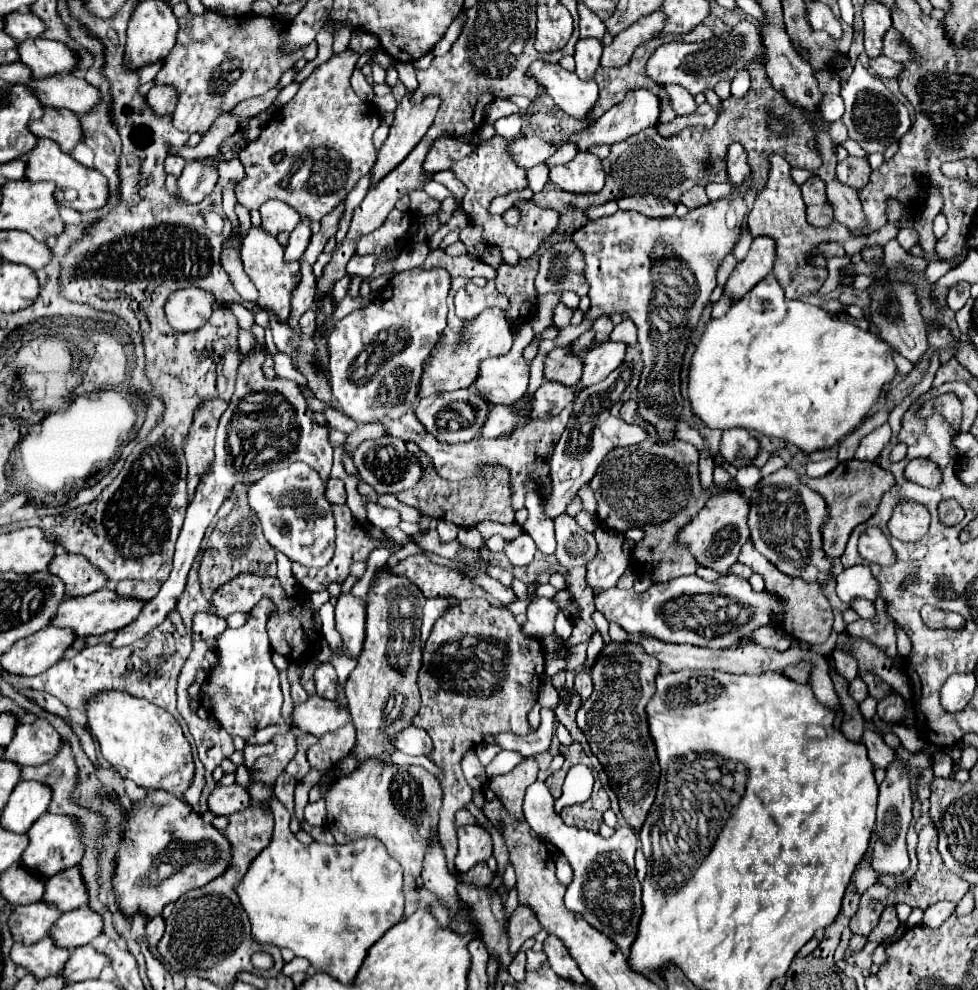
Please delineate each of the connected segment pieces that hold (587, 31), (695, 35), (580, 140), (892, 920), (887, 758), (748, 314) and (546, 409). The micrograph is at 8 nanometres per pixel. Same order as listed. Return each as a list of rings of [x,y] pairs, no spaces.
[[[578,7],[578,13],[580,13],[580,39],[594,37],[594,39],[602,41],[604,33],[606,33],[606,27],[600,21],[600,17],[594,15],[592,11],[588,11],[586,7]]]
[[[700,24],[690,33],[683,35],[683,41],[686,43],[695,43],[708,40],[712,37],[713,32],[711,29],[704,24]]]
[[[638,89],[638,91],[630,91],[622,103],[614,105],[610,111],[606,111],[600,119],[596,119],[592,125],[588,125],[584,131],[580,131],[580,135],[574,135],[572,139],[568,139],[570,143],[576,143],[580,151],[586,151],[590,145],[602,145],[602,143],[618,143],[624,141],[632,135],[638,135],[642,129],[656,125],[660,119],[660,99],[648,91],[648,89]]]
[[[888,905],[888,907],[884,909],[882,917],[880,917],[880,923],[878,923],[878,927],[872,931],[872,935],[870,935],[870,941],[874,941],[874,943],[880,943],[882,939],[886,939],[886,937],[894,935],[894,933],[896,933],[896,929],[898,929],[898,917],[896,917],[896,911],[894,911],[894,907],[892,907],[892,905]]]
[[[866,729],[862,741],[864,741],[866,749],[868,749],[868,757],[872,759],[872,763],[874,763],[876,767],[886,769],[886,767],[890,767],[890,765],[896,761],[896,751],[890,749],[890,747],[882,741],[882,735],[880,735],[880,733]]]
[[[768,275],[752,291],[748,291],[748,295],[744,295],[740,301],[732,303],[730,311],[724,317],[708,321],[700,343],[696,345],[696,353],[694,353],[692,365],[690,365],[688,391],[690,391],[692,411],[712,429],[726,431],[726,429],[742,427],[742,429],[748,429],[748,431],[758,431],[758,433],[768,435],[768,437],[784,439],[784,441],[796,445],[804,455],[810,455],[814,451],[818,451],[818,449],[830,449],[832,445],[840,443],[846,435],[850,435],[860,423],[864,423],[866,415],[876,405],[882,389],[894,381],[894,375],[896,375],[894,353],[898,353],[896,347],[890,347],[886,341],[876,337],[872,331],[864,331],[864,329],[860,329],[860,327],[856,327],[856,325],[852,325],[848,321],[838,319],[836,313],[824,311],[822,307],[816,307],[816,305],[810,305],[810,303],[784,299],[782,287],[776,283],[776,279],[772,275]]]
[[[544,381],[534,393],[532,419],[558,415],[566,405],[572,403],[572,399],[574,399],[572,387],[564,387],[562,383],[554,383],[554,381]]]

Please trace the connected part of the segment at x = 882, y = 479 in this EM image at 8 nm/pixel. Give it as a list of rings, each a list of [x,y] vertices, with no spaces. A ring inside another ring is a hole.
[[[858,459],[838,463],[838,467],[834,471],[830,471],[824,477],[818,477],[818,479],[802,475],[800,481],[806,487],[812,487],[812,491],[820,493],[824,497],[824,501],[826,501],[828,521],[822,527],[822,549],[824,549],[828,559],[836,559],[836,557],[840,557],[844,553],[852,529],[856,525],[864,523],[876,511],[876,507],[878,507],[878,503],[880,503],[880,499],[882,499],[882,495],[886,491],[896,487],[896,479],[894,479],[892,471],[882,469],[876,463],[858,461]]]

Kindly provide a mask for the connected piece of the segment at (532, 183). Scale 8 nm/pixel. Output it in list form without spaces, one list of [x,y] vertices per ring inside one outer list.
[[[540,163],[532,169],[528,169],[528,187],[534,193],[540,193],[544,185],[549,181],[549,167],[545,163]]]

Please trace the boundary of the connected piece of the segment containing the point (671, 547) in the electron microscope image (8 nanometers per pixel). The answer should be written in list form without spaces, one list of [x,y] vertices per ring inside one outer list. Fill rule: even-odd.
[[[652,429],[646,433],[648,437],[636,445],[612,449],[604,457],[604,463],[598,467],[590,485],[598,501],[596,515],[604,527],[612,527],[618,533],[626,533],[630,527],[646,531],[644,539],[632,553],[632,559],[640,565],[654,567],[652,579],[664,583],[696,572],[695,558],[676,539],[682,527],[692,521],[692,515],[704,507],[710,495],[700,489],[698,473],[688,475],[688,459],[696,459],[698,455],[694,445],[686,441],[660,445]]]

